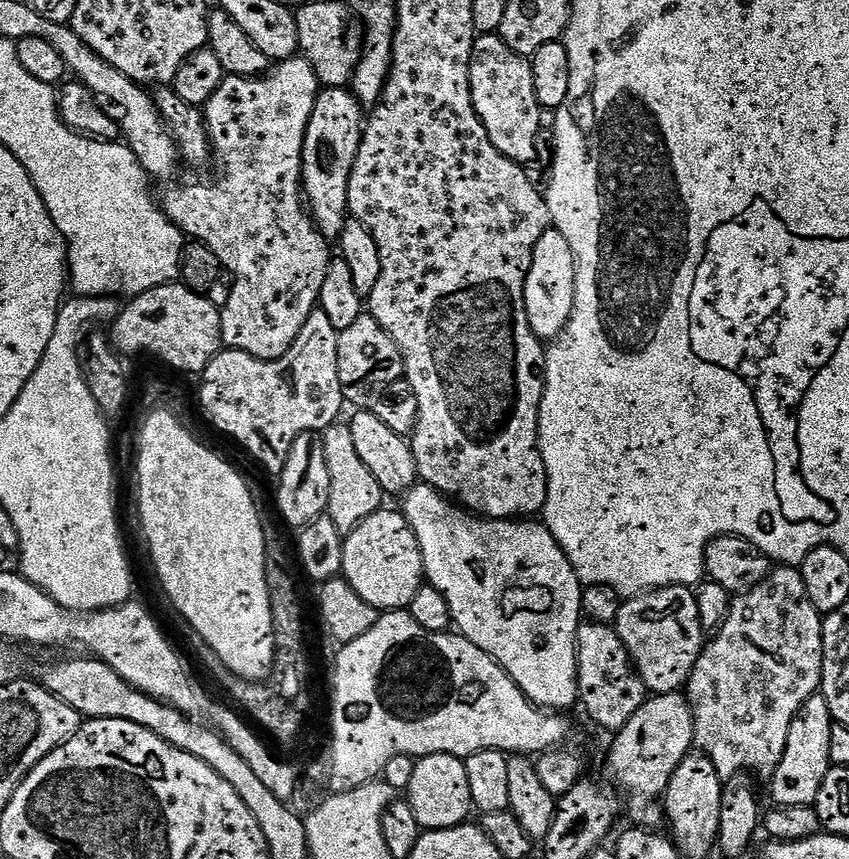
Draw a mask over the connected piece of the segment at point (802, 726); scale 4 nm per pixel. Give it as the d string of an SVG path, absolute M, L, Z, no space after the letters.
M823 694L811 696L802 710L798 710L790 726L790 738L786 738L786 754L782 754L782 762L770 781L773 805L782 808L815 805L828 769L833 767L830 758L830 730L833 723L830 706Z

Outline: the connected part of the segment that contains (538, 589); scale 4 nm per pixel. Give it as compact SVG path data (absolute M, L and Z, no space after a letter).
M423 482L404 493L402 503L404 517L410 522L422 550L427 583L446 594L455 631L474 642L478 650L490 654L537 708L575 709L580 694L576 681L576 632L582 623L582 585L554 534L550 534L544 523L532 518L485 520Z

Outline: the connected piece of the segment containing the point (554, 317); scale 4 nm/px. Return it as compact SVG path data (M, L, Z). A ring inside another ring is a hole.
M549 226L534 246L530 270L524 287L528 321L534 334L540 337L541 341L551 342L564 331L574 310L575 293L576 259L570 250L570 242L566 242L566 238L562 238L558 229Z

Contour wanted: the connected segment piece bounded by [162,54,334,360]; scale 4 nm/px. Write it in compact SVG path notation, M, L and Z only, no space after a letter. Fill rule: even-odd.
M297 54L291 60L281 60L267 74L262 76L230 76L225 75L222 86L214 90L208 103L203 105L204 123L208 126L208 138L212 141L215 155L220 160L221 180L216 180L213 184L188 184L185 188L172 188L162 196L162 207L174 223L180 227L180 231L185 237L193 241L205 244L214 254L218 254L221 269L230 277L232 281L232 293L230 302L220 313L220 338L225 349L234 352L245 352L250 354L255 360L280 360L294 346L302 326L310 318L312 312L317 311L320 303L320 291L322 281L326 278L326 270L334 258L331 252L330 242L322 233L316 229L316 223L312 220L309 209L306 207L306 197L302 191L302 146L306 138L306 126L310 122L310 114L314 114L316 99L321 90L320 79L314 74L314 66L305 60L303 56Z

